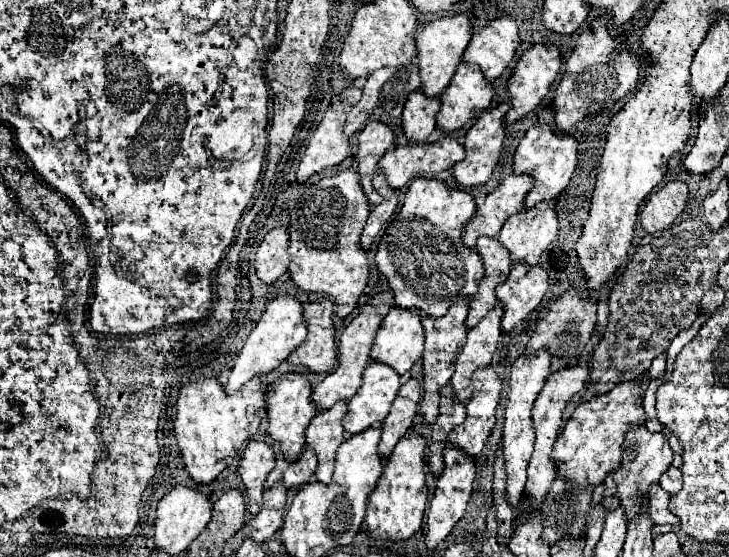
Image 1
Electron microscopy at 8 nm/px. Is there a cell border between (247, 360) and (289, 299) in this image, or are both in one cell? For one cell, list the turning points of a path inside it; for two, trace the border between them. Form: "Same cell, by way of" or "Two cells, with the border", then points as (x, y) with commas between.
Same cell, by way of (259, 350)

